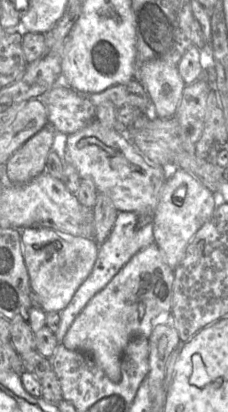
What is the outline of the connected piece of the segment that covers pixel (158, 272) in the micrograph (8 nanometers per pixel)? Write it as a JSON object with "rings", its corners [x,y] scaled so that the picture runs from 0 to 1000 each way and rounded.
{"rings":[[[675,587],[601,612],[496,677],[377,738],[294,803],[272,835],[390,862],[465,913],[518,927],[531,869],[592,816],[649,820],[684,782],[750,760],[763,655]]]}

